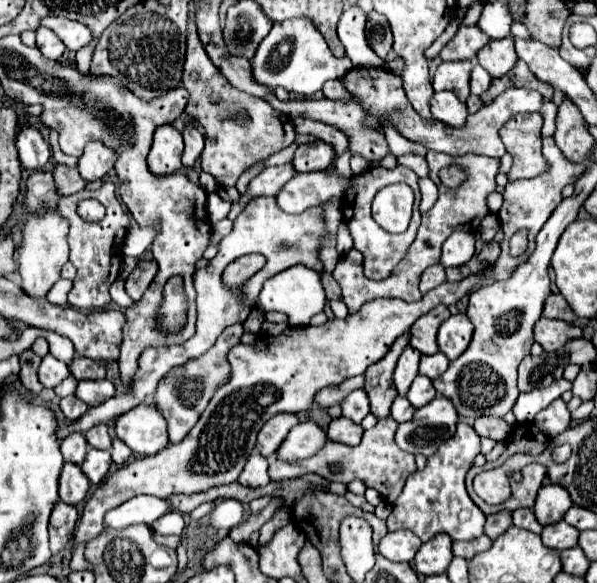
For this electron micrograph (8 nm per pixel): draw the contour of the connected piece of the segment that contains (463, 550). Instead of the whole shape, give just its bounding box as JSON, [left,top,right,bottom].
[452,535,492,561]

